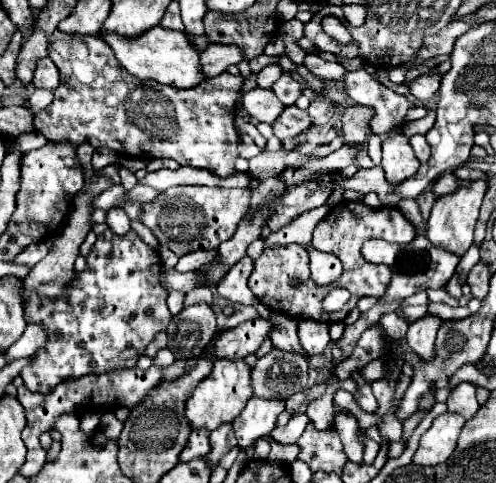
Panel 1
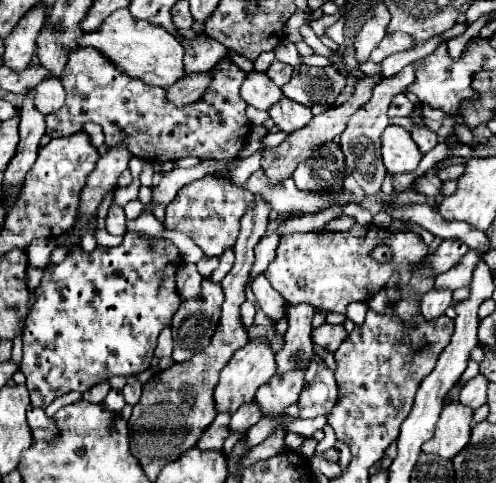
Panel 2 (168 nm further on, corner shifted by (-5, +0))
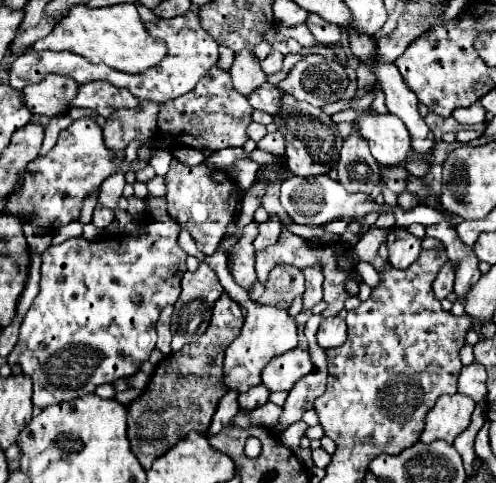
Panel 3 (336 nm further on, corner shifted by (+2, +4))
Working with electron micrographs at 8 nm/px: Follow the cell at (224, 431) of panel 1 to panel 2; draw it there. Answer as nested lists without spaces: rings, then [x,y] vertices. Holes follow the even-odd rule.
[[[251,403],[247,407],[239,407],[239,411],[235,411],[235,415],[231,415],[229,431],[247,433],[247,429],[253,427],[253,423],[257,423],[259,419],[261,419],[261,415],[259,415],[259,409],[255,407],[255,403]]]

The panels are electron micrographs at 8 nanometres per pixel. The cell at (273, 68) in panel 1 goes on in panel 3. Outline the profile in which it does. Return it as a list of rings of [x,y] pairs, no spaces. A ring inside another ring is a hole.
[[[272,51],[272,53],[262,61],[262,69],[266,71],[266,75],[272,75],[272,73],[280,71],[282,59],[284,59],[284,55],[282,55],[280,51]]]

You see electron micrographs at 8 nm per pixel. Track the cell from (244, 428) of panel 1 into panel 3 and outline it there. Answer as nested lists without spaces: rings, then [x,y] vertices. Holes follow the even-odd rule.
[[[296,347],[284,355],[274,357],[262,371],[262,383],[270,391],[290,391],[294,383],[312,371],[310,353]]]

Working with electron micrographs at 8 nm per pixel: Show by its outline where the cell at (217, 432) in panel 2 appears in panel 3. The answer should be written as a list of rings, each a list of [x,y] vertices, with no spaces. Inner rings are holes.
[[[228,391],[224,395],[224,399],[220,399],[218,403],[218,411],[214,413],[214,419],[212,419],[212,425],[208,429],[208,433],[216,433],[216,431],[222,431],[222,427],[226,427],[232,417],[240,411],[240,405],[238,405],[238,391]]]

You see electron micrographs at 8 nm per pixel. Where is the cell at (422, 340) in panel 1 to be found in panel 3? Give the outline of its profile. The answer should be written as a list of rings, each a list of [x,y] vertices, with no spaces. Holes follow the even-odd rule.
[[[448,261],[440,269],[440,273],[438,273],[436,281],[434,281],[434,295],[438,299],[444,299],[454,291],[454,271],[456,271],[456,265],[452,261]]]

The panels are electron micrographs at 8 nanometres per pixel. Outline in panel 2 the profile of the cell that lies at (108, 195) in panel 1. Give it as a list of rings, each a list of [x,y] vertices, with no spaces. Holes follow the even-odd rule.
[[[205,175],[203,179],[193,181],[187,189],[187,205],[191,213],[187,213],[187,217],[181,217],[181,219],[165,217],[165,227],[169,227],[171,223],[177,231],[189,235],[205,255],[209,257],[221,255],[227,247],[235,245],[235,239],[239,235],[239,219],[243,211],[247,211],[247,207],[253,203],[253,199],[255,195],[251,191],[241,189],[231,181],[211,179],[211,175]]]

